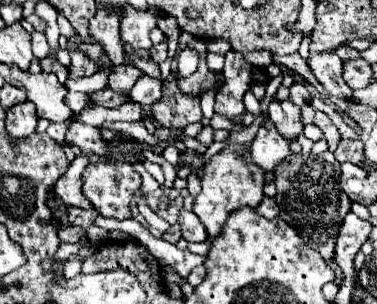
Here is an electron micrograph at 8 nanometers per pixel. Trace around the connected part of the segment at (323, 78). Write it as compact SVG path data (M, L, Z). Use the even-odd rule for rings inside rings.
M324 52L324 54L312 54L310 58L310 68L318 82L336 98L350 100L352 90L346 86L342 80L342 60L334 52Z

